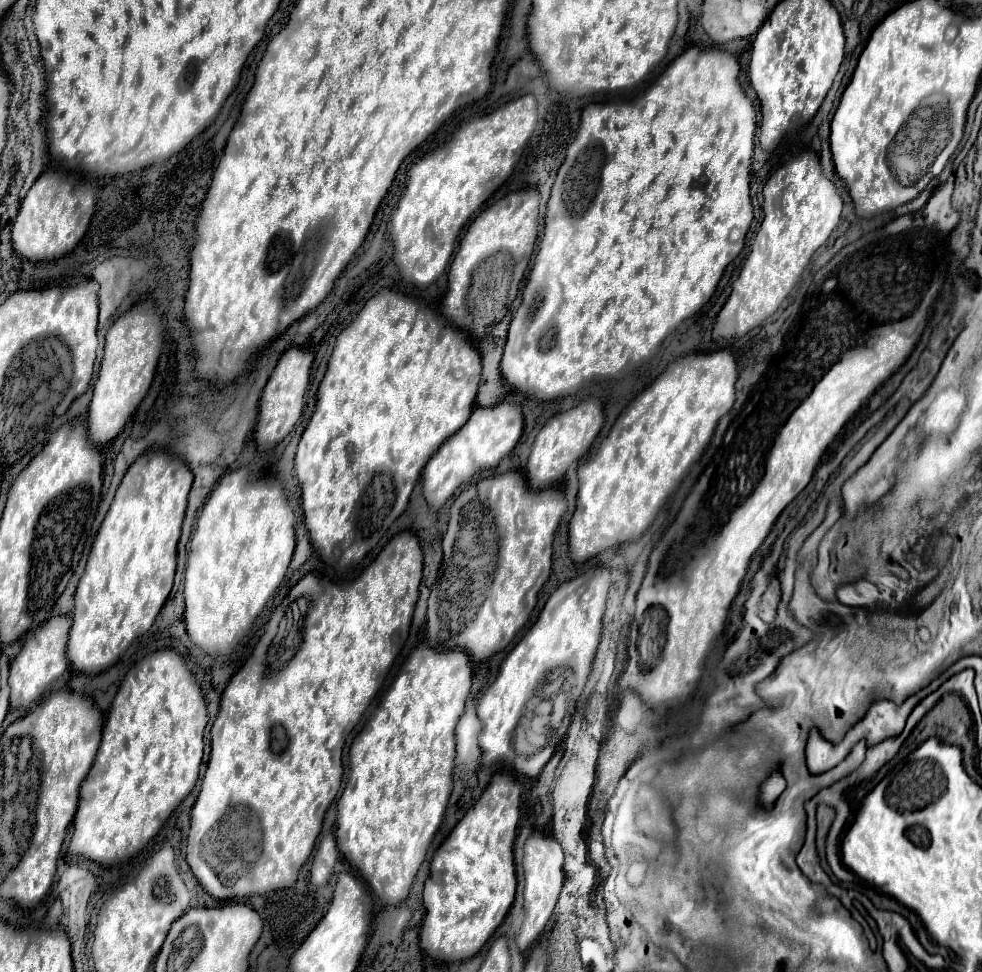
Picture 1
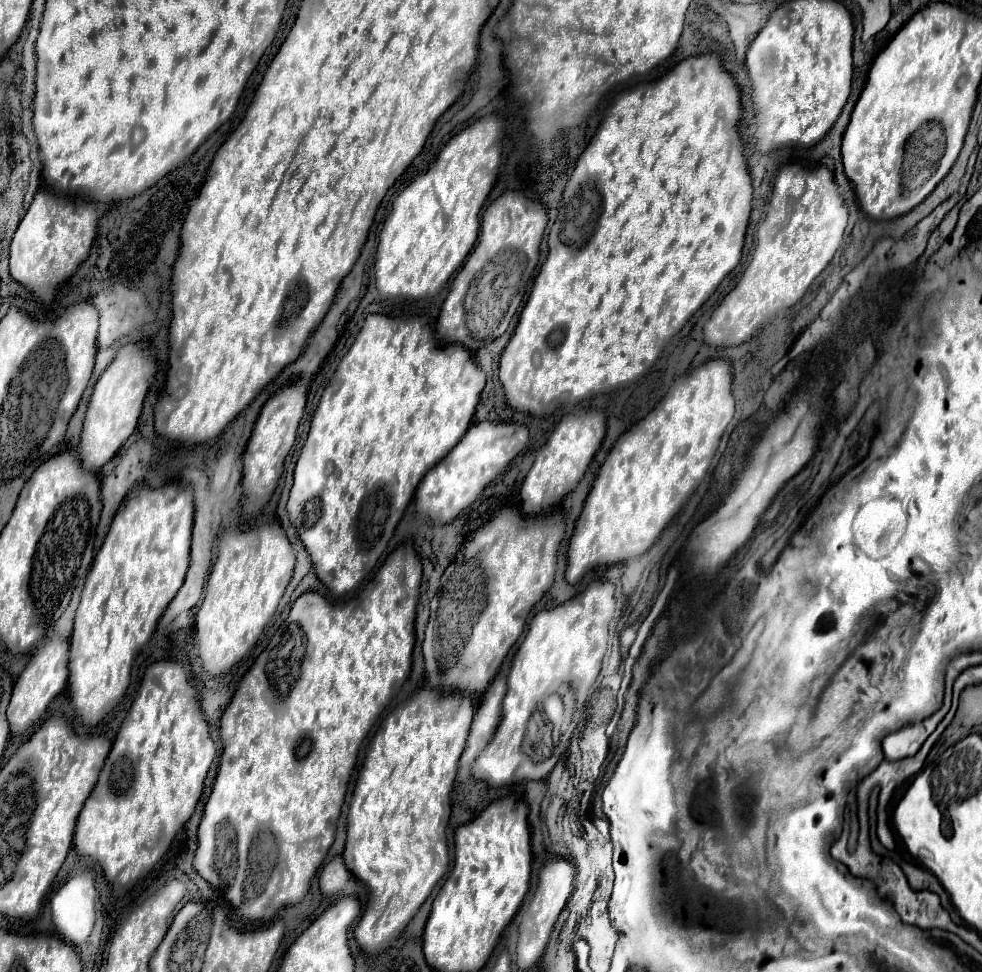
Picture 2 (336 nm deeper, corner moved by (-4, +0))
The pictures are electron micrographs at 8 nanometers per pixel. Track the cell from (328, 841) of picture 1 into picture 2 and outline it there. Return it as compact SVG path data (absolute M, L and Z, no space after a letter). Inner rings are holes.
M337 855L321 869L319 887L321 887L321 891L325 895L333 897L333 895L339 895L345 889L347 879L349 879L349 871L347 871L347 867L343 863L343 857Z

